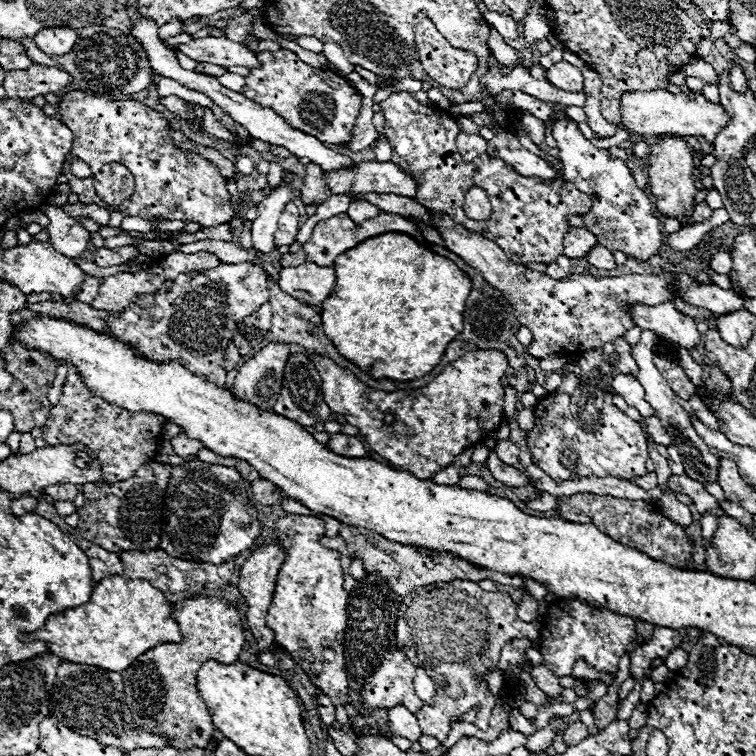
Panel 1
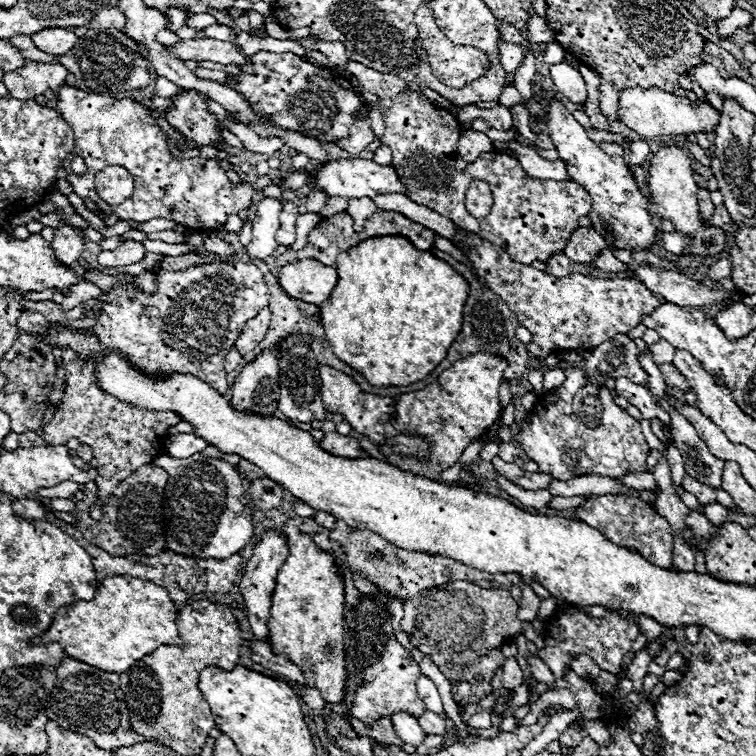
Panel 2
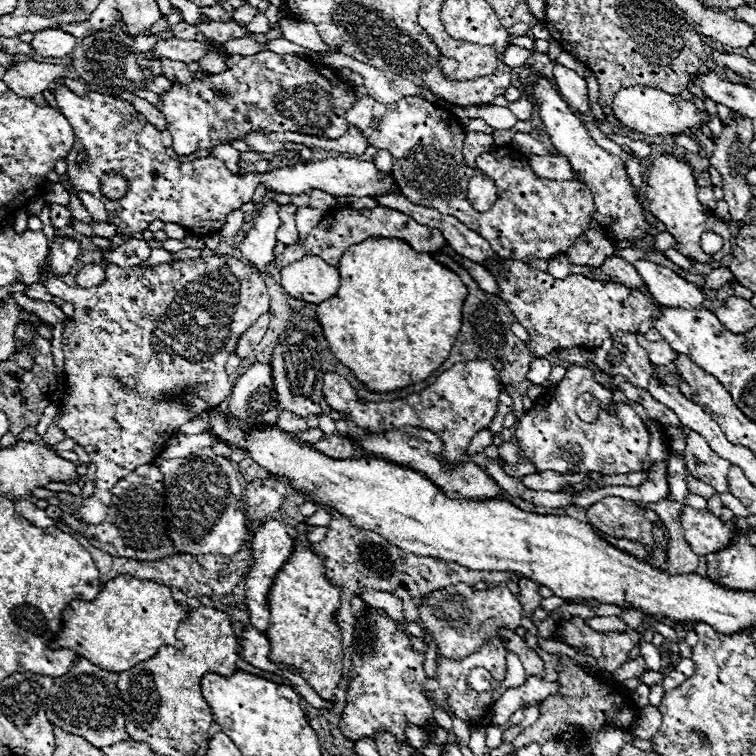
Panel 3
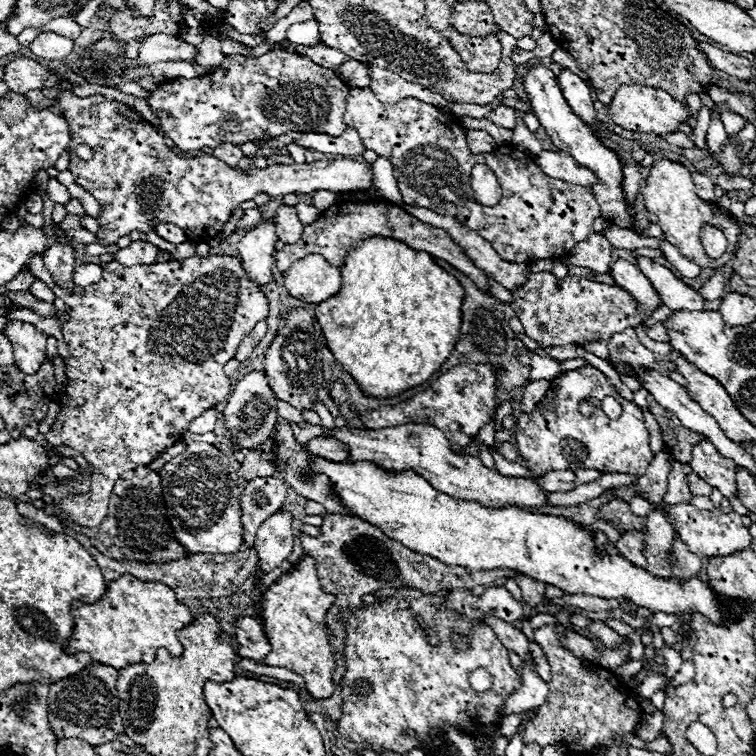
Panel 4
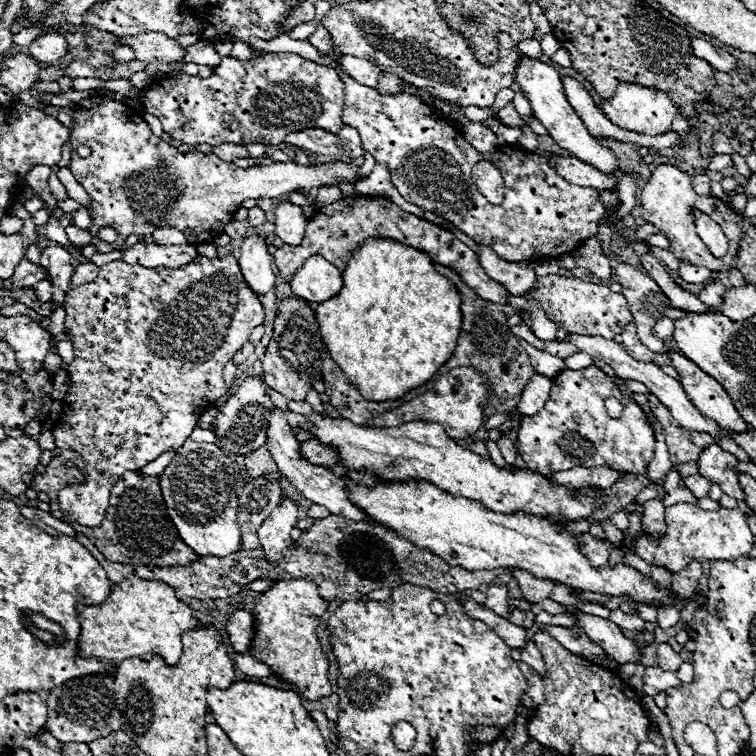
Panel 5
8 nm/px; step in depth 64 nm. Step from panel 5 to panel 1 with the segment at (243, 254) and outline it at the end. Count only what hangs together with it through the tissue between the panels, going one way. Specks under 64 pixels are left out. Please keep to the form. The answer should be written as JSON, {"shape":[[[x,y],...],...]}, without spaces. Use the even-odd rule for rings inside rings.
{"shape":[[[290,180],[286,184],[278,186],[270,196],[266,196],[262,202],[256,204],[258,208],[258,218],[250,226],[252,230],[252,250],[260,254],[270,254],[276,244],[274,244],[274,232],[278,230],[278,218],[284,210],[284,206],[290,202]]]}

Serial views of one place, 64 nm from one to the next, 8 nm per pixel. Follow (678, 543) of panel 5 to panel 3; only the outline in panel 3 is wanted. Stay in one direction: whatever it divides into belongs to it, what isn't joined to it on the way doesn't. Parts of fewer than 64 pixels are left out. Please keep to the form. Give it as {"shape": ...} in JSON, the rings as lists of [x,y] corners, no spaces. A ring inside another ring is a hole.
{"shape":[[[686,504],[680,510],[680,524],[686,542],[698,556],[708,556],[728,548],[734,542],[734,532],[738,530],[736,522],[724,522],[710,510],[694,510]]]}

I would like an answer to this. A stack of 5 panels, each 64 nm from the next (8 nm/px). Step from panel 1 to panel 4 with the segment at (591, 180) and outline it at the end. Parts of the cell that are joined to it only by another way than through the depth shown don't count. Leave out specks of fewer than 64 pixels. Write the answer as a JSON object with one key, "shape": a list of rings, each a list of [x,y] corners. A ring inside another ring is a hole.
{"shape":[[[534,64],[528,70],[524,70],[522,80],[524,80],[524,90],[526,90],[530,106],[532,106],[532,114],[540,120],[540,124],[546,130],[546,134],[550,136],[552,144],[558,150],[570,154],[578,164],[596,172],[600,184],[596,184],[596,188],[592,188],[592,190],[596,192],[596,202],[602,208],[602,218],[606,218],[608,222],[618,224],[622,228],[634,228],[634,218],[628,214],[628,204],[622,194],[622,162],[620,162],[620,158],[610,148],[606,148],[592,134],[592,130],[574,114],[574,110],[568,106],[562,90],[560,90],[556,74],[550,68],[546,68],[542,64]]]}

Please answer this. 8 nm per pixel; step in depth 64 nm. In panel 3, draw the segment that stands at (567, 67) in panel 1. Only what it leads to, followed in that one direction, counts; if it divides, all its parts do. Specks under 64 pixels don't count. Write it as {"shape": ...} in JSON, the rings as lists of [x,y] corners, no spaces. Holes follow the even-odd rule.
{"shape":[[[556,66],[552,80],[558,86],[558,92],[564,96],[566,104],[580,114],[590,114],[590,98],[588,98],[588,84],[580,78],[574,70],[566,66]]]}

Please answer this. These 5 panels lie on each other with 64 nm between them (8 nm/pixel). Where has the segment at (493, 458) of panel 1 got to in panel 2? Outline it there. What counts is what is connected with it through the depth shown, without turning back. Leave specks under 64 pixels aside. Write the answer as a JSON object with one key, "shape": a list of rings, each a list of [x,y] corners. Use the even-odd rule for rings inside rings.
{"shape":[[[498,456],[492,460],[492,464],[502,476],[508,476],[514,484],[518,484],[526,490],[548,490],[550,482],[554,480],[554,476],[544,474],[544,472],[524,472],[524,470],[520,470],[520,466],[506,464]]]}

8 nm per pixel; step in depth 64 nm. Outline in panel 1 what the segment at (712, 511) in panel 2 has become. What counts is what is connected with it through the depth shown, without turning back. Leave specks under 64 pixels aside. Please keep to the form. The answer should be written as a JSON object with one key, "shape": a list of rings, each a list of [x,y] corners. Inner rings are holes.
{"shape":[[[716,508],[714,512],[708,512],[708,514],[702,516],[702,538],[704,538],[704,544],[706,544],[706,546],[708,546],[708,540],[712,538],[714,530],[716,530],[716,526],[718,526],[718,518],[720,518],[720,516],[724,516],[722,508]]]}

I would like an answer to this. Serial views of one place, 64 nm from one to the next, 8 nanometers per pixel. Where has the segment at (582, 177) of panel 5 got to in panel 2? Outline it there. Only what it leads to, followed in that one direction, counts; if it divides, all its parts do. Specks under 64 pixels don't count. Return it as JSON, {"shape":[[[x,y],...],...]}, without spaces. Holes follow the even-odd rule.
{"shape":[[[510,140],[508,144],[494,144],[494,150],[516,156],[516,160],[520,160],[520,166],[528,172],[528,176],[542,178],[542,180],[568,180],[566,164],[562,160],[550,162],[550,160],[538,156],[534,150],[524,148],[516,140]]]}

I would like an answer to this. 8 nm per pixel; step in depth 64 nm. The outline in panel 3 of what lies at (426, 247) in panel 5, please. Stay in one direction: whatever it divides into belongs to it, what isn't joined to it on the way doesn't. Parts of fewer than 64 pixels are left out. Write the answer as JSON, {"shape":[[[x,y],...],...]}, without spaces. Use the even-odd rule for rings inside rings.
{"shape":[[[340,206],[340,208],[330,208],[324,218],[310,230],[310,234],[292,244],[292,246],[286,246],[286,250],[274,260],[274,264],[282,270],[286,268],[288,264],[308,256],[308,254],[316,254],[320,256],[322,260],[326,260],[330,266],[338,266],[340,262],[340,256],[352,246],[352,244],[358,244],[370,236],[380,236],[380,238],[400,238],[404,242],[408,242],[416,252],[440,252],[442,244],[446,242],[444,236],[440,234],[438,228],[424,228],[422,224],[416,224],[416,220],[412,220],[410,216],[404,216],[402,212],[396,212],[392,208],[382,208],[382,206],[376,206],[372,210],[352,210],[348,206]]]}

